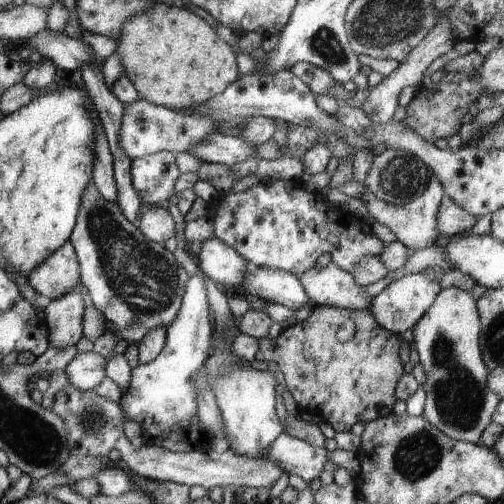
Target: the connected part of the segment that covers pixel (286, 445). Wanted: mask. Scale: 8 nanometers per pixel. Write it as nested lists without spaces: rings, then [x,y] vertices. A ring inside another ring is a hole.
[[[282,434],[262,458],[274,462],[276,466],[282,466],[288,475],[297,474],[307,485],[319,478],[324,464],[330,460],[326,448],[312,446],[288,434]]]

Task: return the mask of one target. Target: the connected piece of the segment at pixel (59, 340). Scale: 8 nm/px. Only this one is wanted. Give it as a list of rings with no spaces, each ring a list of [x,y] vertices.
[[[78,284],[68,294],[46,301],[44,305],[44,322],[48,327],[49,345],[56,348],[76,346],[82,338],[82,285]]]

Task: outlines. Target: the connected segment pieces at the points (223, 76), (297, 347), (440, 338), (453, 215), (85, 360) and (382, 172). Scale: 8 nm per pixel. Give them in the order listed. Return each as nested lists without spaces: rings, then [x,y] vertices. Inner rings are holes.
[[[162,1],[156,2],[154,8],[134,14],[126,20],[122,27],[122,36],[117,39],[115,52],[118,52],[120,64],[124,66],[124,75],[134,85],[141,99],[163,108],[183,111],[210,101],[210,98],[222,94],[238,80],[240,74],[236,68],[234,50],[214,32],[212,26],[206,24],[207,20],[184,10],[183,7],[167,6]]]
[[[312,306],[312,313],[306,322],[297,323],[288,329],[282,329],[278,338],[267,338],[260,339],[260,348],[258,354],[255,356],[255,363],[259,363],[261,366],[266,366],[267,364],[276,364],[280,371],[284,373],[287,379],[286,390],[290,391],[290,394],[294,397],[297,405],[301,405],[304,410],[299,411],[316,413],[319,414],[326,423],[330,424],[332,428],[338,432],[351,432],[352,426],[357,422],[369,422],[374,421],[376,418],[381,418],[382,416],[387,416],[390,412],[393,412],[393,407],[396,405],[397,396],[396,389],[398,382],[401,381],[402,374],[404,373],[402,362],[400,360],[400,346],[402,346],[403,337],[405,335],[392,334],[388,330],[382,328],[378,325],[377,319],[374,318],[374,314],[370,310],[350,310],[350,309],[340,309],[337,307],[324,307],[324,306]]]
[[[446,288],[408,337],[414,340],[426,376],[423,418],[454,441],[478,444],[502,398],[486,386],[490,370],[480,351],[481,323],[476,299],[461,288]]]
[[[444,197],[440,210],[438,210],[438,232],[440,235],[456,237],[458,234],[470,232],[478,218],[468,214],[464,208],[460,208],[454,200]]]
[[[91,351],[77,356],[65,367],[68,380],[80,391],[93,391],[106,377],[106,359],[101,352]]]
[[[388,147],[384,153],[376,151],[373,164],[363,184],[378,200],[390,205],[403,206],[422,196],[429,186],[431,174],[429,167],[418,156]]]

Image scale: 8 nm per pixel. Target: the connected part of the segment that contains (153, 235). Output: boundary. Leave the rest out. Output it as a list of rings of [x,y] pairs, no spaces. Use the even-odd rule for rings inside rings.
[[[148,205],[142,209],[138,226],[147,240],[163,244],[175,237],[175,222],[166,205]]]

